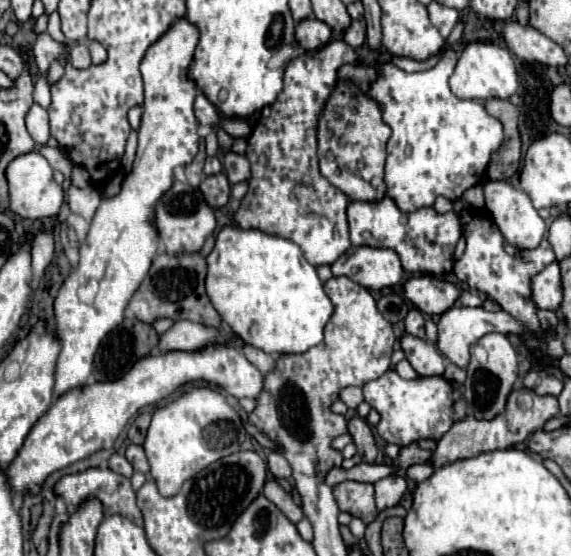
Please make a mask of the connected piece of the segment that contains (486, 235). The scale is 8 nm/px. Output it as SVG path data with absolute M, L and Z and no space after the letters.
M463 209L459 213L459 223L461 223L461 233L467 241L467 249L453 267L455 277L467 283L471 291L481 291L489 299L497 301L509 315L525 323L529 331L539 331L539 319L537 319L537 307L533 301L531 279L555 259L549 239L545 237L535 249L517 249L517 255L509 255L505 251L507 239L501 235L499 227L495 225L487 209Z

